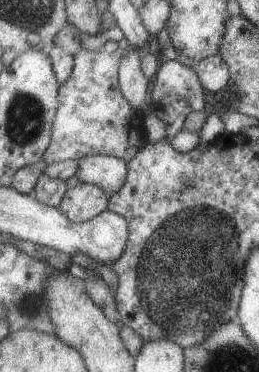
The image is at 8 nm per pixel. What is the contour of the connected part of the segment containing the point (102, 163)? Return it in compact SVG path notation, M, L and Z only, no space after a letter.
M89 155L77 160L76 176L81 183L94 184L111 196L125 184L127 163L111 155Z

